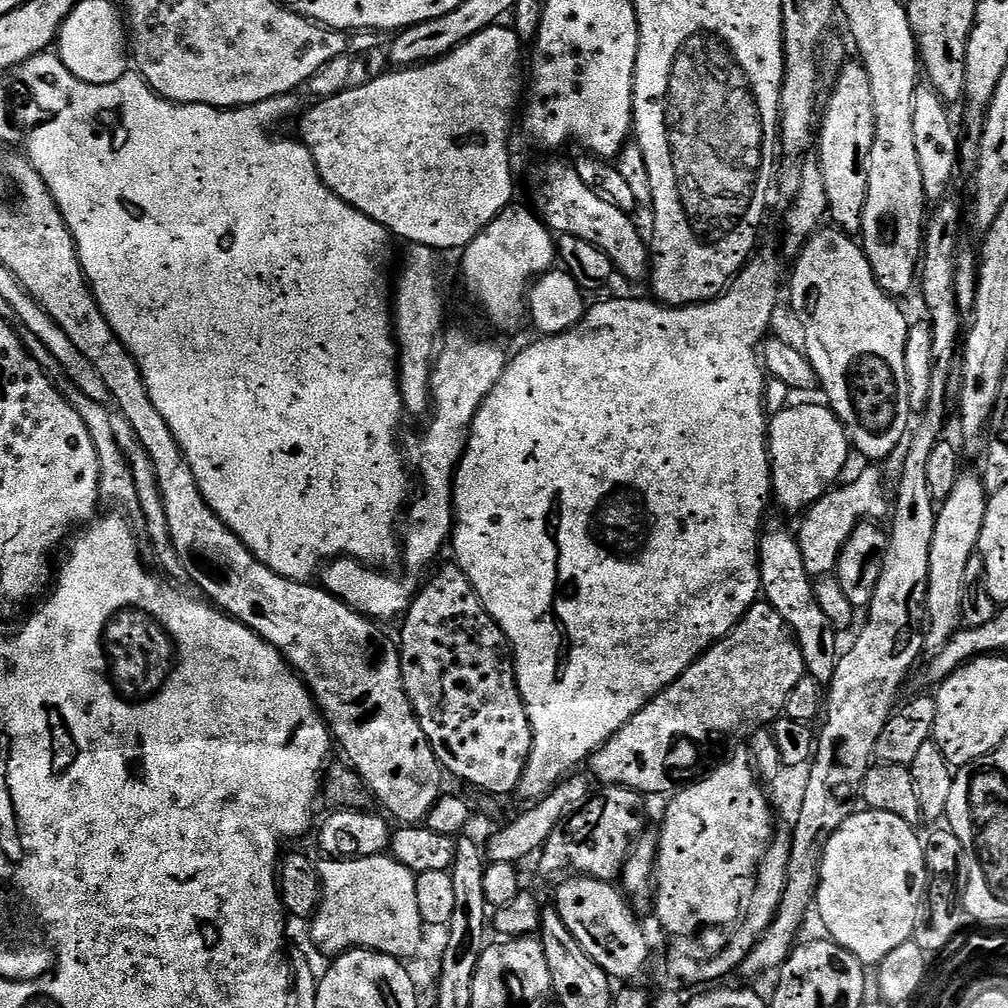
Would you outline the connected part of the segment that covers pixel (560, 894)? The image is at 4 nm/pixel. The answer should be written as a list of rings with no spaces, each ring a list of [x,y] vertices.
[[[568,876],[557,884],[560,885],[556,888],[555,910],[562,922],[566,922],[566,930],[578,938],[578,946],[582,946],[613,981],[638,981],[648,964],[648,940],[643,926],[632,917],[625,893],[615,883],[595,880],[593,876]]]

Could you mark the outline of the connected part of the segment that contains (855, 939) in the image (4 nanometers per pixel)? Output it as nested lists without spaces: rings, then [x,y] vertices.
[[[871,810],[863,811],[853,811],[852,816],[846,818],[846,822],[842,822],[842,826],[838,826],[838,830],[834,830],[830,842],[826,842],[826,850],[822,854],[822,862],[820,863],[820,885],[816,888],[814,912],[815,915],[820,915],[820,920],[824,923],[825,930],[828,931],[825,933],[835,944],[850,950],[850,954],[854,954],[854,958],[858,958],[866,966],[878,966],[888,954],[898,950],[898,946],[902,946],[907,940],[915,937],[918,931],[916,923],[919,920],[921,923],[922,920],[922,905],[925,903],[926,893],[930,887],[930,877],[924,857],[924,846],[921,837],[919,835],[916,837],[917,829],[913,825],[902,822],[902,818],[898,818],[898,814],[886,814],[885,812],[873,812]]]

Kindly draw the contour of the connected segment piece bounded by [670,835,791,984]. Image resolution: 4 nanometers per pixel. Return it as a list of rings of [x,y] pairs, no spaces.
[[[777,835],[770,842],[767,851],[757,868],[755,882],[752,888],[753,894],[749,895],[746,902],[745,911],[739,926],[729,937],[729,942],[720,952],[711,955],[708,960],[696,960],[694,958],[676,958],[670,964],[671,974],[684,984],[709,984],[721,981],[718,980],[730,972],[735,973],[740,964],[748,957],[750,950],[756,945],[770,922],[776,916],[777,909],[780,908],[782,894],[785,892],[785,882],[788,879],[789,850],[791,848],[791,839],[787,836]]]

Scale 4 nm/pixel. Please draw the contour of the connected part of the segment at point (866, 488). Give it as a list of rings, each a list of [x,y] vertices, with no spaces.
[[[868,466],[864,473],[857,480],[852,480],[849,484],[841,483],[839,486],[833,487],[824,493],[822,498],[818,498],[813,504],[808,505],[803,513],[804,521],[800,524],[800,532],[795,533],[795,538],[800,543],[802,550],[802,562],[806,562],[806,570],[808,575],[813,578],[828,578],[835,573],[836,563],[838,562],[842,550],[846,546],[846,542],[850,538],[850,534],[854,534],[854,530],[862,522],[880,522],[889,515],[890,512],[890,492],[884,489],[884,476],[879,472],[879,467]]]

